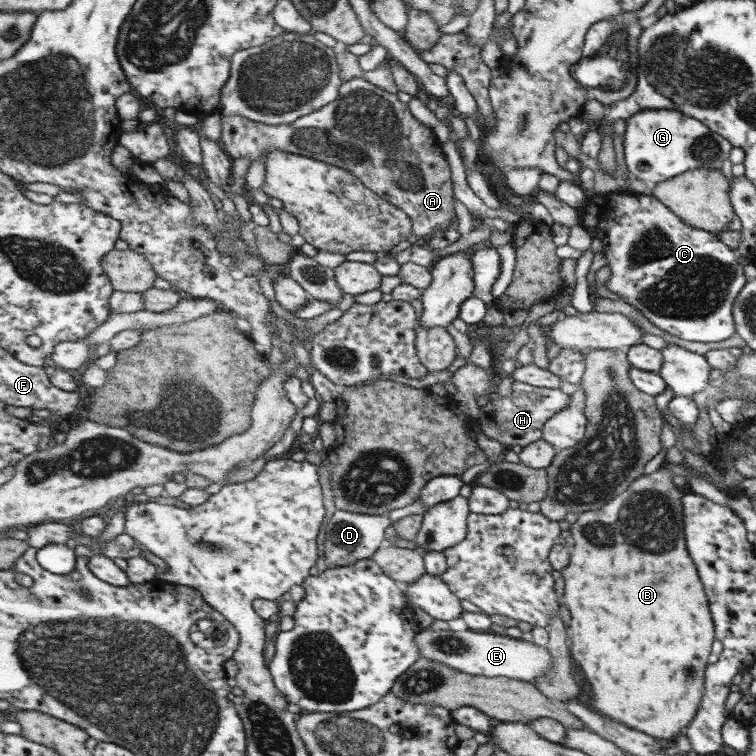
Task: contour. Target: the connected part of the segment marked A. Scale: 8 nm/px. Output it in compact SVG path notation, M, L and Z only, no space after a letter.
M363 77L354 78L341 85L340 95L331 104L302 116L291 124L265 124L242 116L221 115L222 131L218 140L232 159L246 157L250 161L256 161L263 157L263 153L267 153L266 157L263 157L266 159L270 152L283 150L348 169L373 189L373 192L404 209L412 217L412 234L426 238L428 235L446 231L456 219L453 180L451 165L435 132L427 128L423 122L419 122L409 107L408 103L403 103L397 98L397 94L379 88Z

